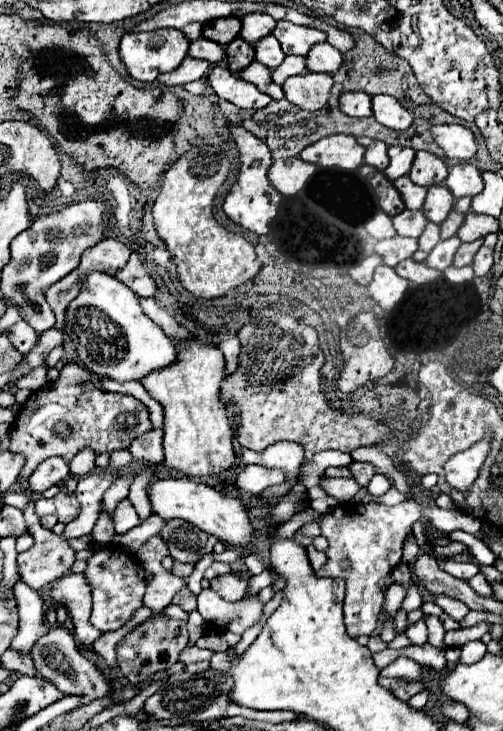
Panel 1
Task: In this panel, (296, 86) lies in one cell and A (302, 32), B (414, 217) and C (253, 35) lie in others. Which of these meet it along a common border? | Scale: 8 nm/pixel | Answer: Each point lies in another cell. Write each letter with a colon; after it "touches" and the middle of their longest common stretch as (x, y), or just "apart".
A: apart
B: apart
C: apart

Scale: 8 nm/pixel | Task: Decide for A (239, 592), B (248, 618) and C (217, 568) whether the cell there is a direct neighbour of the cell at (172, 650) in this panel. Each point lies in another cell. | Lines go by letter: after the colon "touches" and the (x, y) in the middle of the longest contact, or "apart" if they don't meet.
A: apart
B: apart
C: apart

